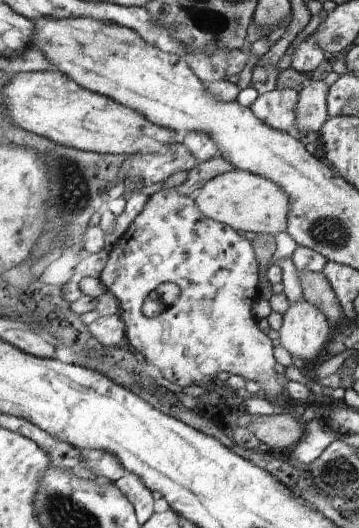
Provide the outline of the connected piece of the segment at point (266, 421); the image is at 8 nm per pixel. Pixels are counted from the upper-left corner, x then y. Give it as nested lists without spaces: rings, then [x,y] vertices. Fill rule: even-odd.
[[[284,412],[279,415],[261,415],[251,429],[256,437],[270,447],[290,451],[298,444],[306,423],[302,426],[301,420],[296,420],[292,414]]]

